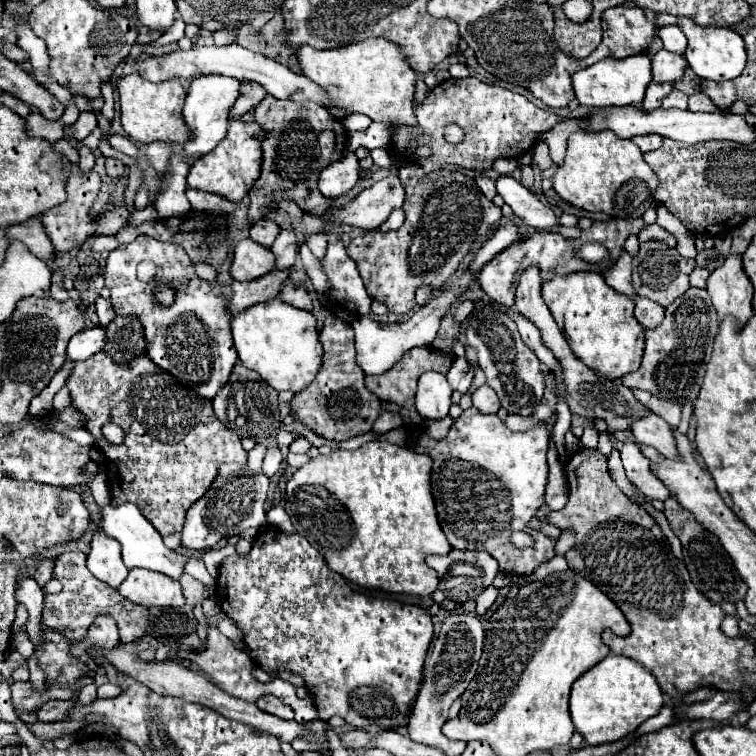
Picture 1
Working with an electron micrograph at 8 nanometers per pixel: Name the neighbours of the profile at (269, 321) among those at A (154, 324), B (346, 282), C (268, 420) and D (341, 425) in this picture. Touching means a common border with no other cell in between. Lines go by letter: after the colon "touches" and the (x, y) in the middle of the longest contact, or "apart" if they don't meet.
A: touches (232, 338)
B: apart
C: touches (258, 374)
D: touches (320, 365)

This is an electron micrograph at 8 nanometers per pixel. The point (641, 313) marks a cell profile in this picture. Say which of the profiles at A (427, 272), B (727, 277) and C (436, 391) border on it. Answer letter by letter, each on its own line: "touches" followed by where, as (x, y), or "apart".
A: apart
B: apart
C: apart

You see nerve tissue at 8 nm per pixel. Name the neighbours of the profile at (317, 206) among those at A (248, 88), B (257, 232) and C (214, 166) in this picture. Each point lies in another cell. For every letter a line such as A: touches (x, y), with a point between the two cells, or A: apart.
A: touches (260, 101)
B: touches (257, 220)
C: touches (262, 156)

